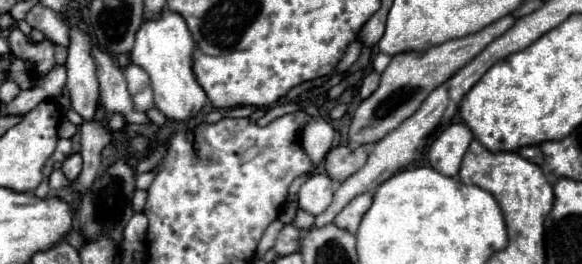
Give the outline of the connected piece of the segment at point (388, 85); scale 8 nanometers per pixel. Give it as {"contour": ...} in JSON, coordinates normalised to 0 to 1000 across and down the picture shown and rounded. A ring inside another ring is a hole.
{"contour":[[[864,61],[854,83],[840,91],[837,106],[806,129],[799,144],[771,152],[751,174],[741,174],[727,197],[696,197],[675,212],[662,273],[655,280],[651,333],[617,394],[617,409],[607,432],[603,477],[600,477],[600,545],[603,553],[624,553],[624,545],[644,545],[658,515],[665,515],[672,492],[679,492],[692,455],[699,455],[720,402],[723,386],[737,364],[741,341],[758,326],[775,280],[782,280],[789,258],[796,258],[809,220],[816,220],[840,159],[847,159],[854,136],[871,121],[881,98],[885,68]]]}

